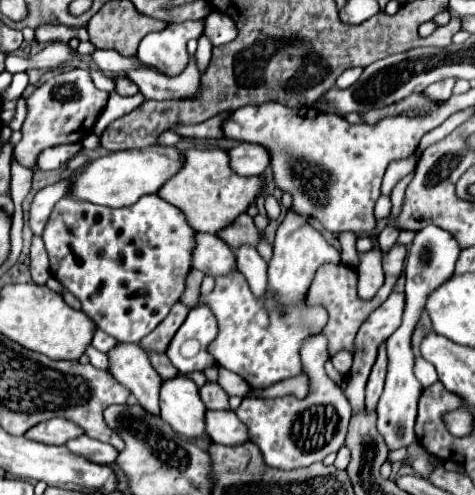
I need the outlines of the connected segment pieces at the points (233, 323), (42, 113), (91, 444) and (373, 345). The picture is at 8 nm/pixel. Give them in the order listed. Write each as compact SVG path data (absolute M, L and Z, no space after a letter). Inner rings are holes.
M288 209L274 239L274 257L268 263L270 295L266 299L256 299L250 293L246 279L240 273L232 273L216 279L214 291L200 297L200 303L208 303L218 319L220 331L210 345L216 361L240 375L252 387L268 387L276 381L300 375L300 343L304 341L304 335L322 331L328 317L322 307L304 305L304 295L314 279L314 273L324 263L340 263L340 251L308 223L306 215ZM276 303L286 307L286 315L278 313Z
M72 69L66 73L60 73L40 85L32 97L28 97L28 115L22 125L22 141L16 145L16 157L18 163L34 169L38 155L48 149L62 143L74 143L82 141L86 135L92 133L92 127L102 113L104 105L108 101L108 93L100 91L90 73L84 69Z
M86 435L68 441L66 447L76 451L78 455L84 455L86 459L92 459L94 463L100 463L100 465L112 465L118 457L116 447L112 447L108 443L102 443L102 441L96 441L96 439L90 439Z
M390 293L390 297L368 317L368 321L360 327L358 331L358 337L356 337L356 345L358 345L358 351L354 355L354 363L352 363L352 369L348 373L348 385L346 385L346 397L352 405L352 411L361 411L365 407L365 387L366 381L368 381L368 375L370 375L370 369L376 361L376 351L378 351L378 345L388 339L402 323L402 313L404 313L404 307L406 307L406 295L404 293Z

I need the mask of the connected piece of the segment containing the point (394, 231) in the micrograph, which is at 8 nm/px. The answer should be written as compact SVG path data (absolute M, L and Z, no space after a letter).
M388 225L388 227L386 227L386 229L384 229L380 235L378 235L382 251L390 249L390 247L396 243L396 239L398 239L398 233L400 233L400 229L398 229L398 227L392 227L392 225Z

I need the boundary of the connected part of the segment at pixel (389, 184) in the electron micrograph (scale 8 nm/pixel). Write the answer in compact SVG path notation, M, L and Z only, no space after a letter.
M412 155L412 159L404 159L404 161L394 161L390 167L388 167L388 171L386 171L386 175L384 175L384 181L382 181L382 195L390 195L392 193L392 189L396 187L396 183L402 179L402 177L406 177L412 169L414 169L414 155Z

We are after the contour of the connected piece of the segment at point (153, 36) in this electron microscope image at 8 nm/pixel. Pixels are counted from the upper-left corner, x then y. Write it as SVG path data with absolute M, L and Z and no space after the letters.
M204 19L172 23L162 31L148 33L138 45L138 57L158 67L166 76L179 75L188 65L186 41L198 39L204 33Z

